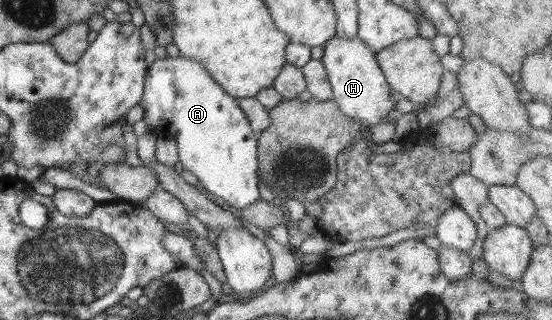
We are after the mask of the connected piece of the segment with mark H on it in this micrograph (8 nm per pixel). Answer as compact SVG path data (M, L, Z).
M334 39L324 43L322 63L326 68L333 92L334 103L341 113L354 120L360 120L369 129L376 123L386 123L387 117L396 112L395 92L387 82L378 65L375 51L360 39Z

